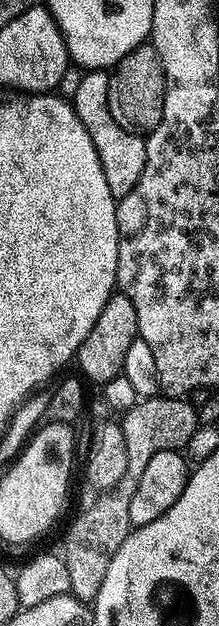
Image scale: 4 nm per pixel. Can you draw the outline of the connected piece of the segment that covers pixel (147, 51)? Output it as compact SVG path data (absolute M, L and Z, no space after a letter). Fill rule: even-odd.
M151 42L142 43L130 50L126 58L117 62L108 81L110 114L114 114L114 122L118 122L122 130L130 130L135 136L147 137L148 133L156 129L158 122L162 122L164 109L164 71Z

